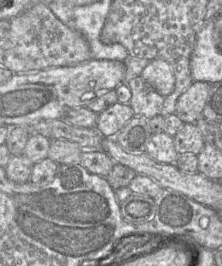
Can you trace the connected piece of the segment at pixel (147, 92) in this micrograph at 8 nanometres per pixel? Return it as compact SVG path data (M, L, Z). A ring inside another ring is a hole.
M139 75L126 81L131 90L131 100L128 103L135 116L151 118L160 114L164 96L160 95L152 86Z

